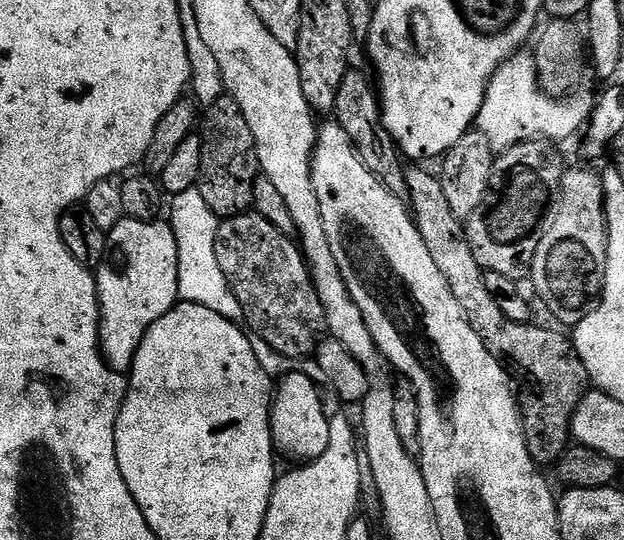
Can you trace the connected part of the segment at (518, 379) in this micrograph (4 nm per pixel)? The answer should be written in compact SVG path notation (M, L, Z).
M414 165L407 168L406 173L410 213L416 223L416 228L419 229L419 235L426 242L426 249L429 250L434 265L442 273L442 277L446 278L446 283L450 286L454 299L458 301L463 315L470 321L470 325L476 330L478 337L482 337L482 341L488 346L489 351L503 363L504 369L508 373L510 386L516 396L516 409L520 412L520 427L524 431L524 440L528 443L528 451L532 455L532 460L537 465L555 464L565 447L569 446L572 414L576 411L576 407L580 404L586 391L586 386L584 387L586 372L580 354L576 352L575 346L567 334L559 335L558 332L551 331L548 327L535 327L535 322L532 321L526 323L510 321L510 317L506 317L506 313L502 313L486 290L485 271L483 267L478 265L477 258L474 257L473 250L470 249L467 230L463 222L447 203L446 193L443 192L439 176L418 167L421 166Z

